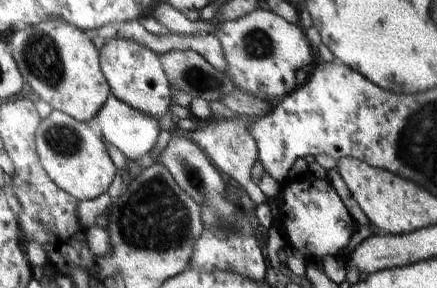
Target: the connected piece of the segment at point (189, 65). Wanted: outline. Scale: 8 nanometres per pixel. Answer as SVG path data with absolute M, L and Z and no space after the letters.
M172 50L165 54L159 54L160 63L167 75L170 85L174 84L180 92L187 93L191 98L202 98L212 103L237 90L237 85L228 73L221 72L212 67L204 57L192 50Z

